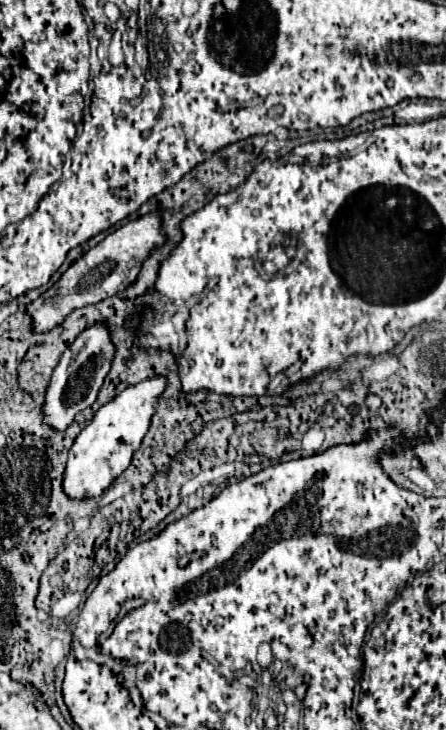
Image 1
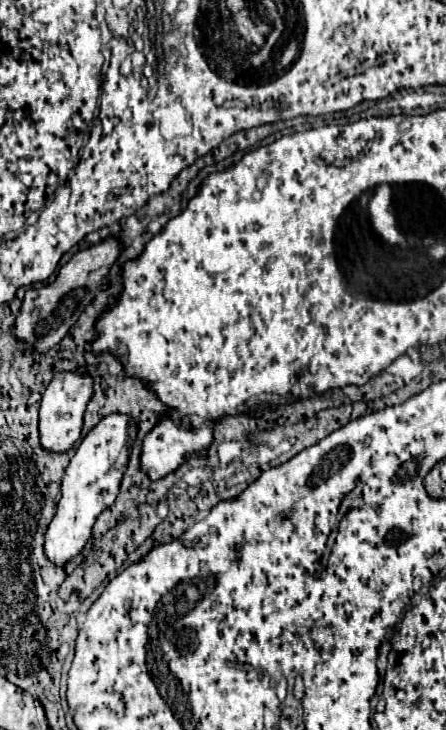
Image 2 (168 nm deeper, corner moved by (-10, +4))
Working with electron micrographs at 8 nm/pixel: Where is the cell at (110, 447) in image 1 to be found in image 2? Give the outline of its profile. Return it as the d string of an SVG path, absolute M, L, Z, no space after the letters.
M109 414L105 416L79 444L77 454L71 458L63 484L61 484L61 500L57 504L55 518L49 524L45 534L45 556L55 564L63 564L79 554L91 536L91 526L95 518L113 504L119 494L121 480L125 476L131 448L137 438L137 422L127 414Z

